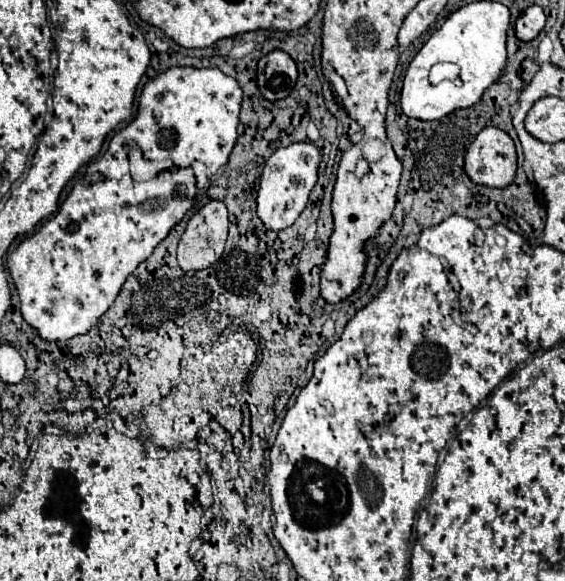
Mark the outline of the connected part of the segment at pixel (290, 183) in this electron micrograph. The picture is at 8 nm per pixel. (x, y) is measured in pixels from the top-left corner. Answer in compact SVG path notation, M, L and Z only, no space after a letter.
M299 142L287 148L279 148L265 162L265 170L263 170L259 192L257 192L257 216L269 230L279 232L283 228L289 228L305 210L309 192L317 184L319 162L321 162L319 150L311 142Z

